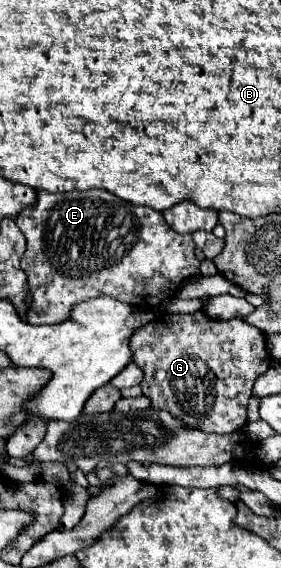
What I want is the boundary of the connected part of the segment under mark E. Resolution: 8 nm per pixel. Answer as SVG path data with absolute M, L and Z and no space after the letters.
M102 189L38 193L36 205L24 209L24 213L16 217L16 225L26 237L22 269L28 277L28 287L34 299L32 311L28 313L32 325L58 325L70 319L68 315L74 305L98 295L110 295L128 305L146 303L146 309L156 309L172 299L186 279L200 275L200 261L194 255L196 245L190 235L172 233L160 211L136 207Z

